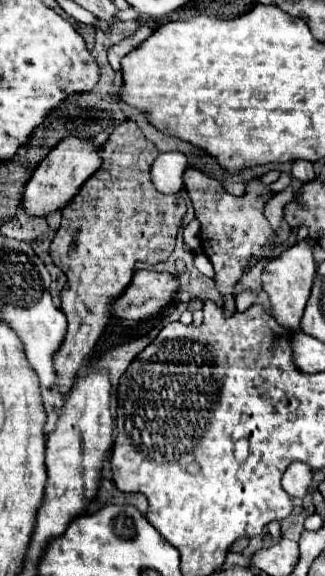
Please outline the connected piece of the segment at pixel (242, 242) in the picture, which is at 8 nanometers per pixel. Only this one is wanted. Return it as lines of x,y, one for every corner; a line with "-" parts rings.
188,167
183,175
185,189
191,197
191,203
195,207
195,217
201,223
201,247
203,253
209,257
209,261
215,267
215,281
219,285
219,291
225,295
225,309
227,313
235,311
235,301
233,301
233,285
239,281
239,277
247,271
249,263
261,263
267,261
275,255
277,249
281,249
291,235
289,223
283,219
279,231
273,231
263,209
265,203
273,197
273,191
269,185
265,185
259,177
253,177
247,183
247,191
243,197
233,197
231,193
223,191
219,181
211,179
202,172

